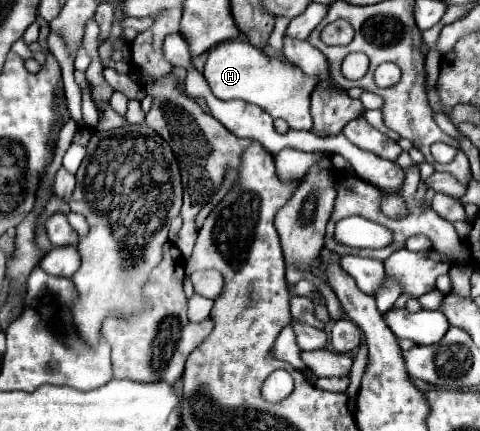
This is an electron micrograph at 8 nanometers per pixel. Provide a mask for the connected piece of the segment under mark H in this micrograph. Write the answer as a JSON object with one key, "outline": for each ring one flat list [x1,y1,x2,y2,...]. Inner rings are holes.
{"outline":[[228,40,214,46,208,52,204,78,212,94,220,100,234,100,234,98,246,100,266,110,272,118,286,120,288,126,294,130,312,130,312,116,310,116,312,78,304,78,304,74,296,70,296,66,280,60,278,56,264,54,244,40]]}

